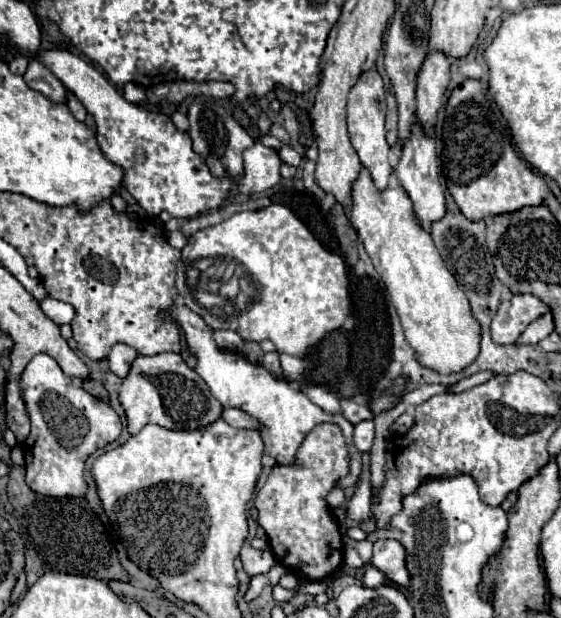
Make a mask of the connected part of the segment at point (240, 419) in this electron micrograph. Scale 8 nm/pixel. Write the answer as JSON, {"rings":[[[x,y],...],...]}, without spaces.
{"rings":[[[224,409],[222,419],[226,423],[230,423],[232,427],[240,427],[240,429],[260,429],[260,421],[256,421],[254,417],[250,417],[248,413],[240,411],[240,409]]]}

